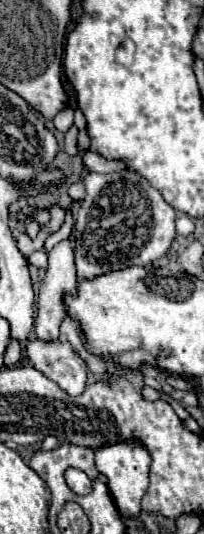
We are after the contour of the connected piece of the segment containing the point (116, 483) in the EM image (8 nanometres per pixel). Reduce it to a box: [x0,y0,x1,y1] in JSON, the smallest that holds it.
[95,440,151,518]

